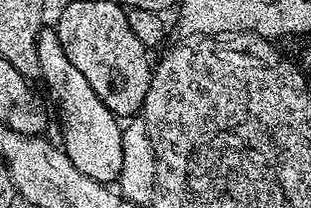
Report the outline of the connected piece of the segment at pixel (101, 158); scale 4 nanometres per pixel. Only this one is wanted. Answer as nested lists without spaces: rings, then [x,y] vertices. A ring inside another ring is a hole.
[[[45,26],[39,32],[37,62],[41,81],[51,91],[51,96],[59,107],[59,128],[63,131],[61,147],[69,162],[73,162],[73,166],[77,166],[81,174],[102,184],[110,185],[118,181],[123,124],[120,117],[113,115],[109,106],[105,106],[105,102],[97,98],[97,90],[89,86],[85,74],[81,74],[81,70],[77,70],[77,66],[69,62],[69,54],[65,54],[65,46],[61,46],[61,38],[54,27]]]

